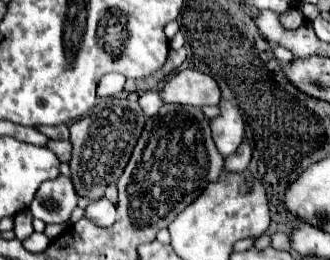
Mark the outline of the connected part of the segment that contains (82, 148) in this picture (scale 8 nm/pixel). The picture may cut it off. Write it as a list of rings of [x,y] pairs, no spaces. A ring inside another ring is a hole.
[[[121,97],[101,99],[89,115],[71,123],[69,141],[73,145],[73,151],[71,151],[69,167],[71,167],[71,181],[77,197],[87,197],[89,201],[97,201],[103,197],[107,185],[117,183],[131,157],[137,139],[141,137],[143,125],[145,125],[145,117],[139,103],[131,103]]]

